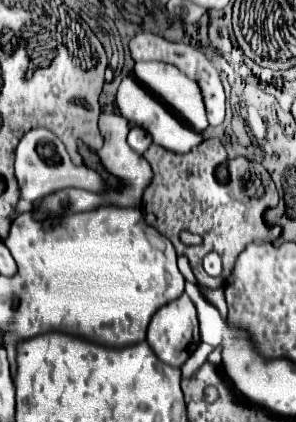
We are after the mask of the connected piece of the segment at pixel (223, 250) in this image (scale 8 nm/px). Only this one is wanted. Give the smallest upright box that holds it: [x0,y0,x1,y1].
[142,139,278,289]

